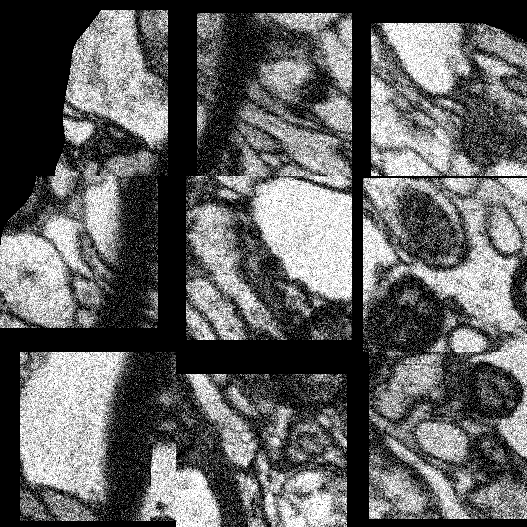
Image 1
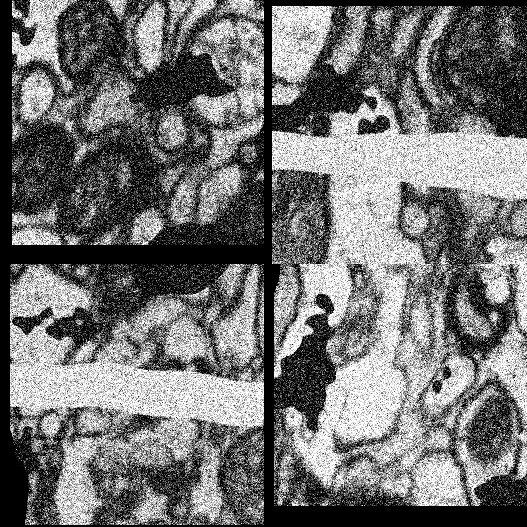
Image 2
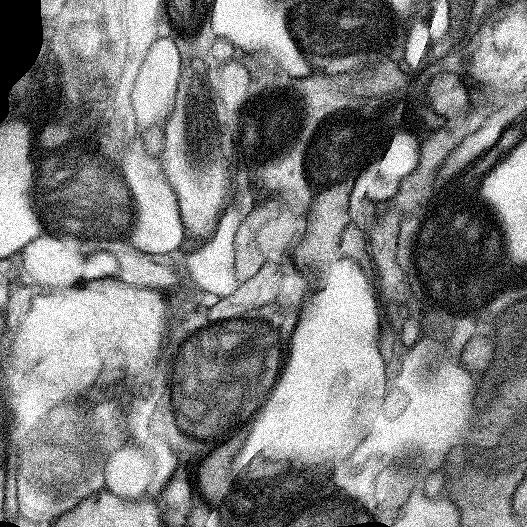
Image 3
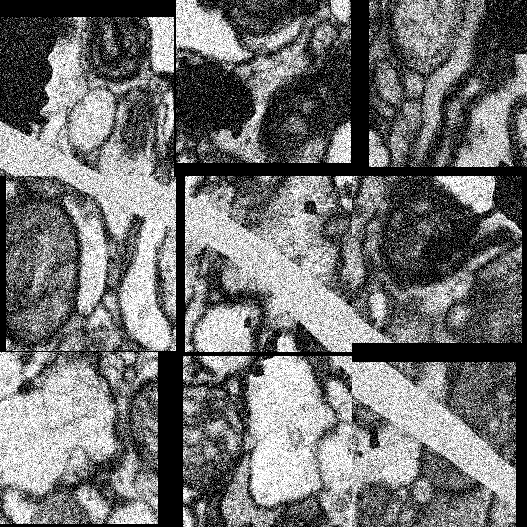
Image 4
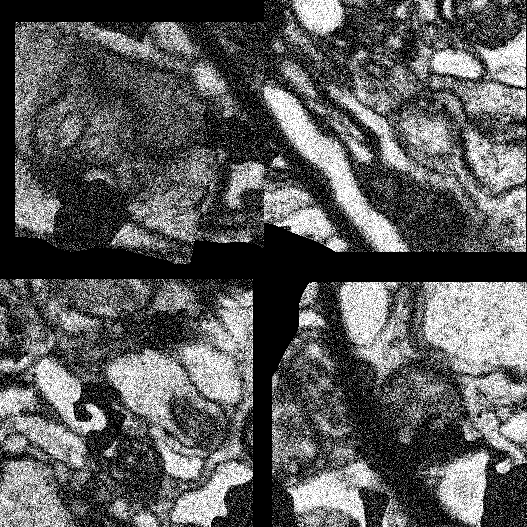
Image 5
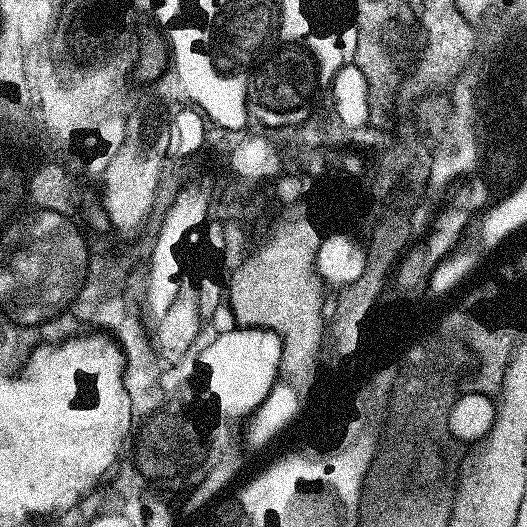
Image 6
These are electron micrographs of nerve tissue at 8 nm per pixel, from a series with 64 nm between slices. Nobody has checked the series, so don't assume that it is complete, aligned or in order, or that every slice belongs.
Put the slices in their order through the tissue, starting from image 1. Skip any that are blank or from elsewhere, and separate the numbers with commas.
1, 2, 3, 4, 5, 6

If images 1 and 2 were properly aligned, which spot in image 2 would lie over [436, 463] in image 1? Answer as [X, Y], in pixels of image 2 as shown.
[169, 36]

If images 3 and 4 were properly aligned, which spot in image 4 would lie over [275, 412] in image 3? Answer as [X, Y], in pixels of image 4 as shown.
[259, 447]

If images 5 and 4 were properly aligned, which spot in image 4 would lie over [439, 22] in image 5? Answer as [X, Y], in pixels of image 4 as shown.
[312, 32]

